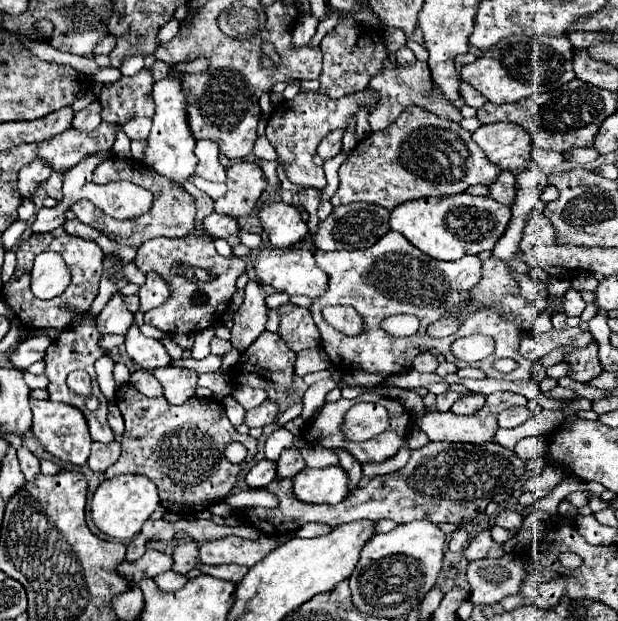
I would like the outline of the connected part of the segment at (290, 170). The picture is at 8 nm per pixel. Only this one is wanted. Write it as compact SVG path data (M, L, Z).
M365 90L365 92L355 92L353 96L329 98L327 94L319 94L319 92L299 92L293 100L285 100L273 110L275 114L271 114L269 124L267 124L267 140L277 150L279 164L283 166L287 178L293 184L303 186L303 188L317 188L317 190L325 186L323 168L313 163L317 144L327 132L335 128L345 128L347 116L357 114L361 106L367 112L371 112L371 106L375 106L375 94L367 94Z

